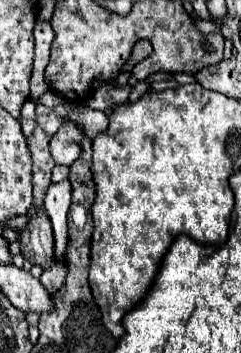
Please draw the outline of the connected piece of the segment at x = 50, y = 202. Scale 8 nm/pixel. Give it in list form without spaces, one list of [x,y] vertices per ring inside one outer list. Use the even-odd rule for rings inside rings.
[[[65,178],[59,184],[51,184],[45,192],[43,208],[51,218],[53,224],[53,236],[55,236],[55,268],[63,264],[65,246],[69,242],[67,236],[67,210],[71,206],[71,182]]]

